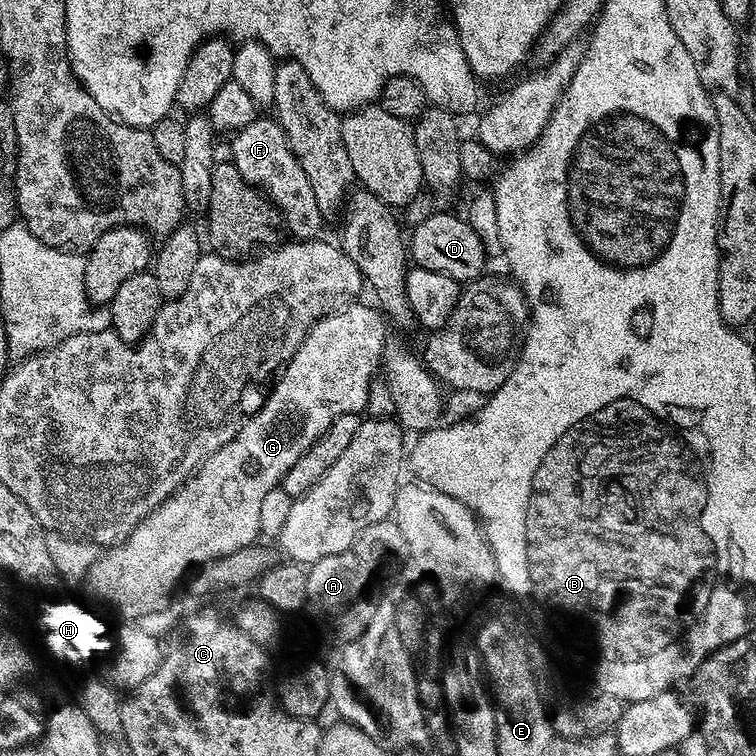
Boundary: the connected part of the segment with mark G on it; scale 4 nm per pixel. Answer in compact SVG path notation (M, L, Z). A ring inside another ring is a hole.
M353 302L349 304L348 307L343 308L343 310L341 310L340 312L335 312L334 314L330 314L329 316L323 316L323 318L321 318L321 320L318 321L317 324L312 329L310 329L310 331L308 331L308 333L306 334L306 338L303 340L303 342L300 343L300 345L298 346L298 350L293 356L291 356L291 358L288 360L288 363L285 364L284 367L280 369L278 375L275 377L274 383L271 385L271 387L267 389L266 395L264 397L264 402L263 404L260 405L260 409L258 409L257 412L251 413L251 415L249 415L247 419L245 419L243 423L241 423L240 430L239 432L237 432L233 440L231 440L230 442L226 442L226 446L222 446L214 454L210 454L207 458L205 458L204 463L201 464L200 467L197 468L196 471L193 472L192 475L189 476L188 479L185 480L184 483L181 484L179 488L177 488L175 494L173 494L173 496L171 496L170 498L166 498L164 501L162 501L160 505L158 505L158 507L156 507L156 509L154 509L153 512L151 512L150 515L146 517L143 520L143 522L141 522L141 524L138 525L137 528L134 529L127 538L125 538L124 541L122 541L122 543L111 545L111 547L109 547L107 550L101 551L104 552L101 554L101 556L99 553L99 555L97 555L95 559L93 559L92 565L89 566L88 568L86 585L88 584L89 590L92 591L93 594L96 595L97 598L100 599L102 603L113 604L113 606L116 607L117 610L120 611L122 615L129 616L129 618L132 619L129 621L132 622L139 621L141 616L150 614L154 610L162 610L163 608L166 607L168 601L173 599L175 592L172 591L174 591L175 588L179 586L180 579L182 579L184 575L185 575L184 576L185 579L185 577L187 577L189 573L199 568L200 565L208 564L210 561L217 560L218 558L222 558L226 554L234 554L234 550L242 550L242 546L250 546L251 544L257 543L258 537L261 535L260 527L258 526L258 513L260 511L260 507L262 506L262 502L264 501L264 499L266 499L266 494L270 490L274 490L275 488L281 487L282 481L284 479L284 475L286 474L286 470L290 470L290 466L294 466L294 462L298 462L298 458L302 458L302 454L306 454L306 450L310 450L310 446L314 446L314 442L318 442L318 438L322 438L322 434L326 434L326 430L330 427L330 425L332 425L332 423L334 422L334 418L336 416L341 416L342 414L360 414L363 413L365 409L367 409L368 407L368 391L370 390L370 382L377 375L378 369L381 367L382 361L384 359L384 349L386 347L386 339L384 340L384 335L387 334L388 332L387 326L389 327L389 325L386 323L385 317L381 315L381 313L377 311L377 309L373 307L371 303L369 303L370 305L360 304L360 303L361 302Z

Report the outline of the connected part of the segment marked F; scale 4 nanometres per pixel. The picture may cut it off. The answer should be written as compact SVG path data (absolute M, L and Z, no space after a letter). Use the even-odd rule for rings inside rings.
M257 118L232 137L232 163L261 194L270 201L273 208L282 217L282 224L288 227L289 237L297 241L315 240L326 224L322 210L318 210L318 201L314 199L314 189L310 186L310 178L306 178L306 170L294 158L294 150L290 150L286 134L275 119Z

